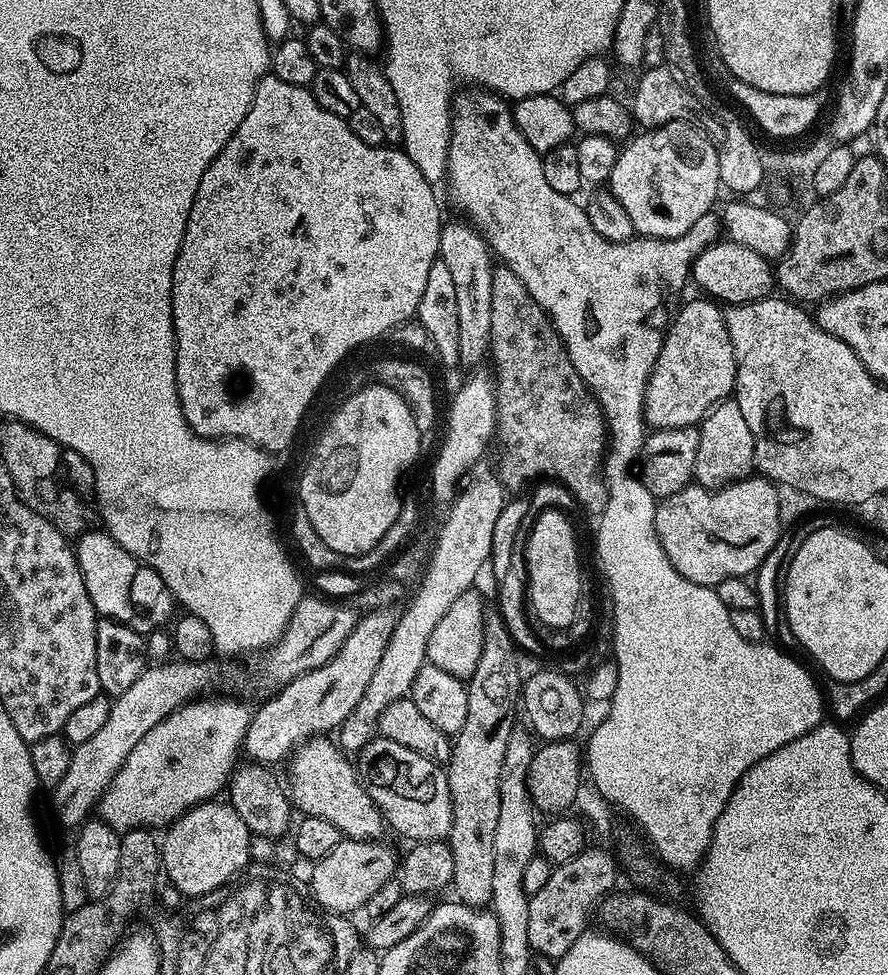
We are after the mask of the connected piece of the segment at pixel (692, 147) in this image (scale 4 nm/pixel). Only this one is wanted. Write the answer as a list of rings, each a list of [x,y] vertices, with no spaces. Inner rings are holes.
[[[688,122],[664,124],[660,128],[650,128],[633,135],[617,151],[612,173],[606,181],[612,196],[622,202],[622,210],[630,214],[630,222],[637,233],[644,238],[657,240],[677,240],[682,234],[702,218],[702,214],[713,211],[712,203],[716,195],[722,192],[720,182],[720,159],[716,145],[708,139],[699,127],[691,128]]]

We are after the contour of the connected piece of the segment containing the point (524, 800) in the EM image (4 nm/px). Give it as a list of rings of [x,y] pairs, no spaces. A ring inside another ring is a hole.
[[[515,727],[510,738],[507,740],[506,755],[503,758],[502,774],[500,775],[500,802],[498,825],[495,830],[494,846],[497,857],[517,857],[522,858],[531,855],[538,844],[538,823],[534,818],[536,815],[535,807],[532,800],[527,795],[527,777],[529,772],[530,762],[532,761],[535,752],[535,745],[533,735],[523,727]]]

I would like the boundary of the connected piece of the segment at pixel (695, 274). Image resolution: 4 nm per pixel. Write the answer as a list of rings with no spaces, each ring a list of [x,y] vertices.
[[[713,242],[705,252],[700,253],[690,265],[690,280],[701,288],[713,301],[730,304],[749,304],[755,300],[771,297],[774,292],[774,268],[762,254],[746,250],[731,242]]]

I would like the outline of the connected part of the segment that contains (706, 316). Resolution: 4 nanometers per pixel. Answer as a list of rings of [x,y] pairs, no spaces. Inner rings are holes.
[[[708,298],[681,303],[673,315],[662,342],[662,350],[654,362],[654,370],[644,391],[644,419],[653,429],[691,428],[720,403],[733,395],[736,386],[736,355],[726,330],[724,313],[719,303]]]

